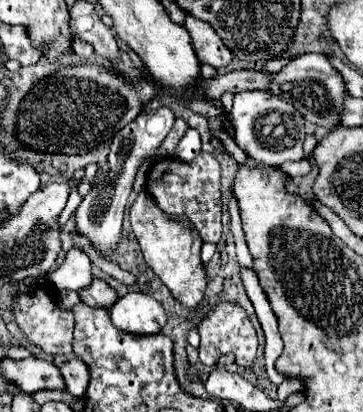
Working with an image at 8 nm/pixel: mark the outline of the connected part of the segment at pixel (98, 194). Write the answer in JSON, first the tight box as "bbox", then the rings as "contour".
{"bbox":[75,108,175,252],"contour":[[[159,108],[155,112],[141,112],[131,124],[127,124],[123,130],[119,130],[113,136],[111,142],[111,152],[109,152],[109,170],[103,180],[97,180],[91,188],[91,192],[83,198],[79,208],[75,210],[75,222],[77,222],[77,232],[87,236],[95,248],[103,252],[115,252],[117,250],[117,240],[121,236],[121,222],[123,222],[123,212],[125,204],[129,198],[129,192],[133,188],[133,178],[143,160],[153,160],[157,156],[159,144],[163,138],[169,134],[173,128],[175,116],[169,108]]]}

